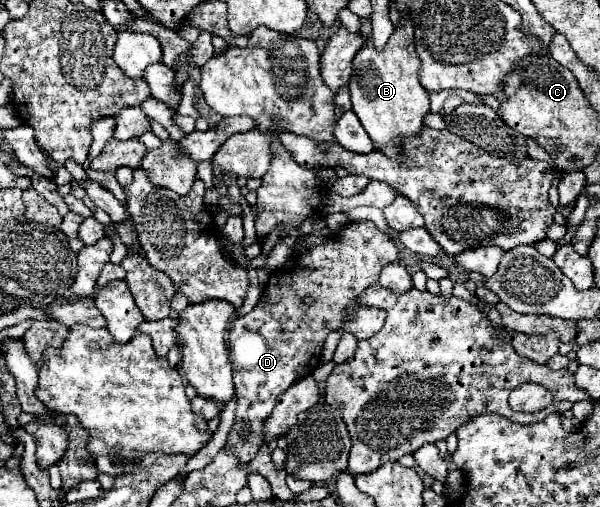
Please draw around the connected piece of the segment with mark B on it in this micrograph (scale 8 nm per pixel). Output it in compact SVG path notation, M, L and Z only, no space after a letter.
M408 17L400 19L400 25L394 29L384 51L376 51L370 43L370 37L364 37L364 47L354 57L354 73L350 79L352 93L352 111L362 121L366 133L370 135L374 149L388 153L388 157L400 159L402 139L420 135L424 117L430 113L430 99L426 89L418 81L420 59L416 57L414 45L414 27Z

